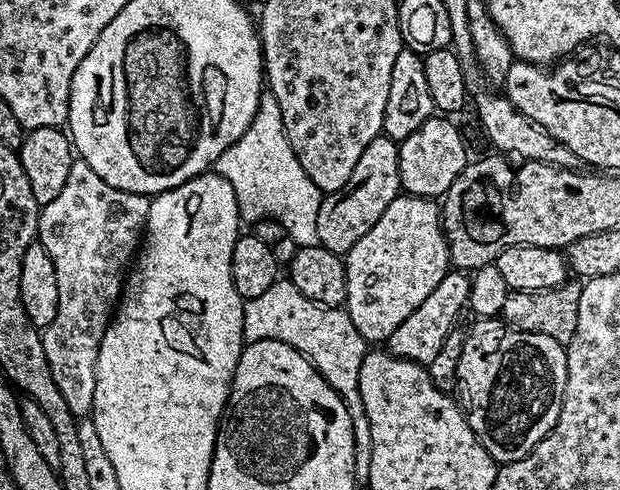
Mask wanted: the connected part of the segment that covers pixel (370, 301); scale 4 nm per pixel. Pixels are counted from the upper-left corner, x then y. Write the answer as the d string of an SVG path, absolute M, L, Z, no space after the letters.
M396 196L386 206L382 218L354 242L343 261L346 270L343 307L350 322L354 322L364 340L387 342L390 334L434 294L438 282L450 271L441 205L427 196Z

